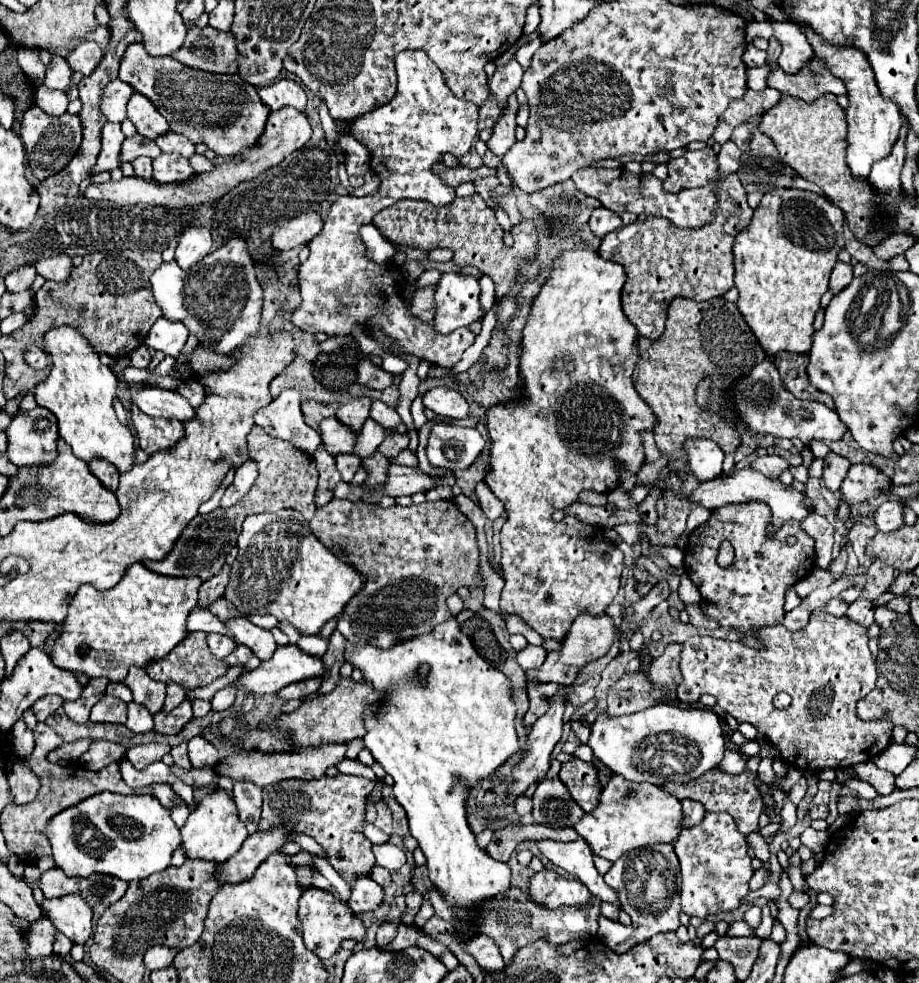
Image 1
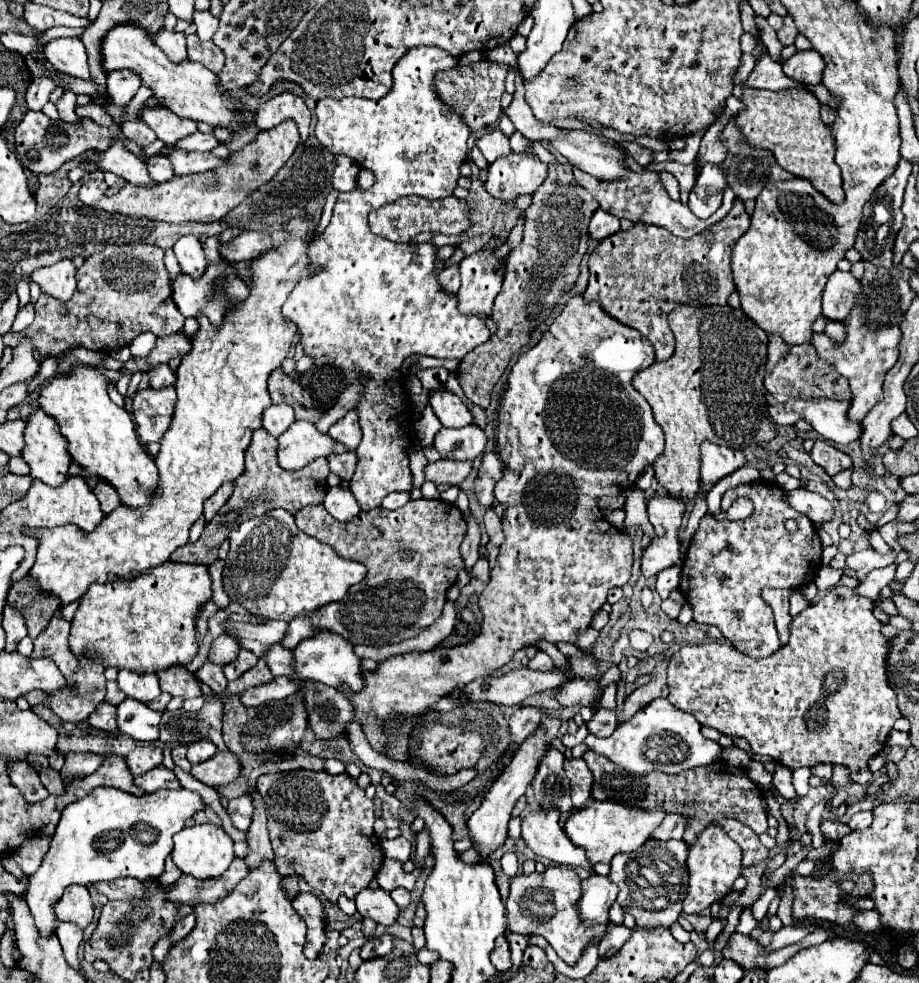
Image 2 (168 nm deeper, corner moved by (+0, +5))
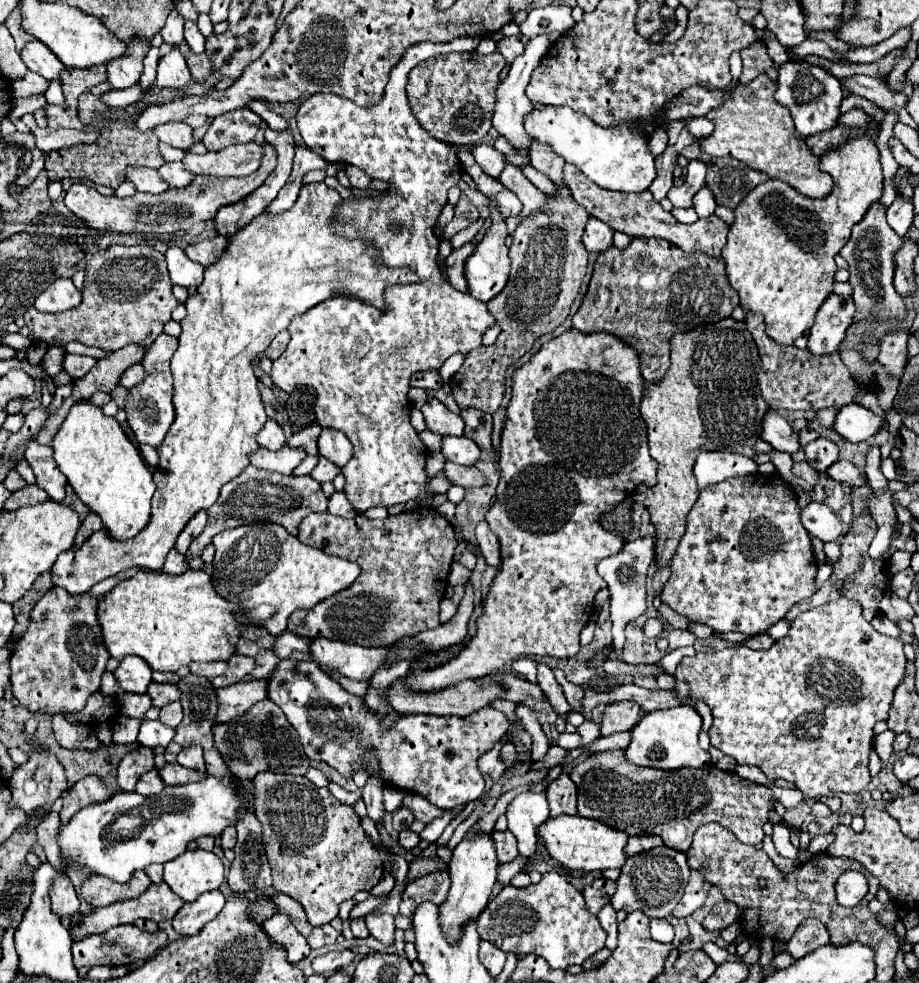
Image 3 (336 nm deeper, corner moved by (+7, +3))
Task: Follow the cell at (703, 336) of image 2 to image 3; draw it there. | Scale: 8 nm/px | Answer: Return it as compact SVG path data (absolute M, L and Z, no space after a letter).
M727 317L713 325L699 325L685 333L675 333L671 337L671 367L667 369L665 377L657 383L645 383L643 399L641 399L641 417L649 429L649 451L651 457L657 461L657 485L647 487L639 485L631 495L633 501L643 503L655 525L657 533L657 565L669 565L671 555L675 553L685 527L687 527L687 513L695 505L699 497L699 489L693 473L695 457L699 451L715 451L715 449L729 449L741 455L751 457L757 465L769 461L769 455L759 455L753 445L759 439L759 429L763 417L767 413L767 403L763 401L757 385L757 371L759 371L759 351L757 345L747 331L745 321L737 321Z

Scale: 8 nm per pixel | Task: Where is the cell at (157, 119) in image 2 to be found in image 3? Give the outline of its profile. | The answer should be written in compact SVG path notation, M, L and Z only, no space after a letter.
M165 123L165 125L157 125L155 135L159 137L159 141L165 141L171 147L179 147L183 151L187 151L193 145L193 129L187 123Z

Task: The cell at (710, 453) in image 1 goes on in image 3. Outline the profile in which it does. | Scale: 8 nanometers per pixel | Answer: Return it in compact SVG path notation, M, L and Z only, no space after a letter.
M703 451L697 455L693 471L697 477L699 491L701 491L709 485L715 485L731 477L743 477L743 475L757 473L757 465L753 459L739 455L739 453Z

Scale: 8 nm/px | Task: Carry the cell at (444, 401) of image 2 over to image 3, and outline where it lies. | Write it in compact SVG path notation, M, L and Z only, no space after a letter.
M431 397L421 409L427 429L439 435L463 435L463 419L449 411L437 397Z

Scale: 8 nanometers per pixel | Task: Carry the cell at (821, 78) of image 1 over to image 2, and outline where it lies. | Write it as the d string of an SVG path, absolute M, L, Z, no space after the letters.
M790 15L784 17L784 25L782 25L782 27L783 28L778 31L778 39L780 39L785 46L794 44L796 35L798 35L798 29L796 29L796 25L794 25L794 21L792 21Z

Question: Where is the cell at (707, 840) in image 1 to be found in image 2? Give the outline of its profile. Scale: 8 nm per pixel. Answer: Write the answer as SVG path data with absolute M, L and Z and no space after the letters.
M708 825L708 829L702 831L702 835L698 835L698 843L690 847L688 855L690 881L688 881L688 895L684 899L684 913L702 913L704 909L708 909L718 897L728 893L734 879L740 877L740 871L742 871L742 849L738 847L738 843L734 843L720 827Z

